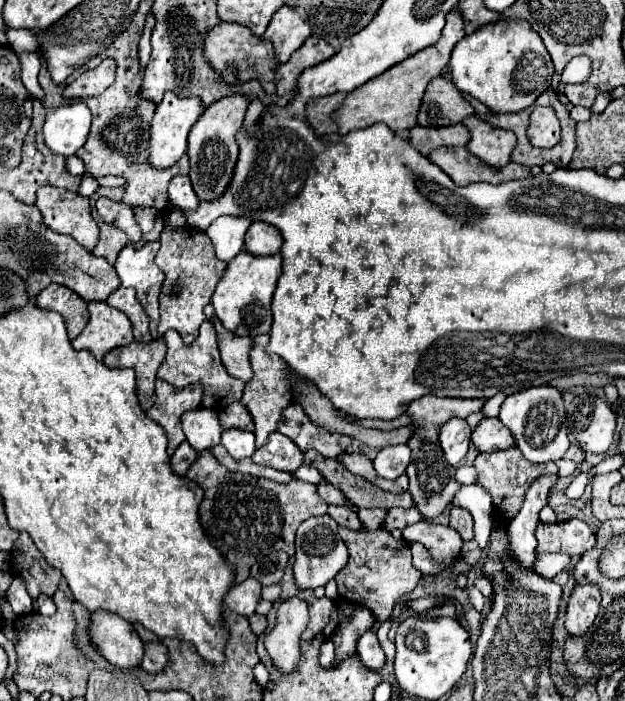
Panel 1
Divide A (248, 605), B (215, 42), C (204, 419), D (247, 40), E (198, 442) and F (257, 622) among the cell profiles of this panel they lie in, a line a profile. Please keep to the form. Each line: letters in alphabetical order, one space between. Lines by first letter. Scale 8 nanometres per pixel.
A
B D
C E
F

